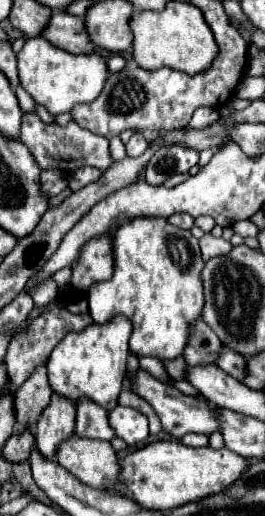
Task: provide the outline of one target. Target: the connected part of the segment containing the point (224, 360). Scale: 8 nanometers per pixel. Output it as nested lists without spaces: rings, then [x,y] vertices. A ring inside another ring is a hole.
[[[227,347],[221,349],[221,355],[219,355],[219,361],[217,363],[219,363],[219,367],[227,375],[235,377],[237,381],[243,381],[247,377],[247,361],[239,353],[235,353],[235,351],[227,349]]]

